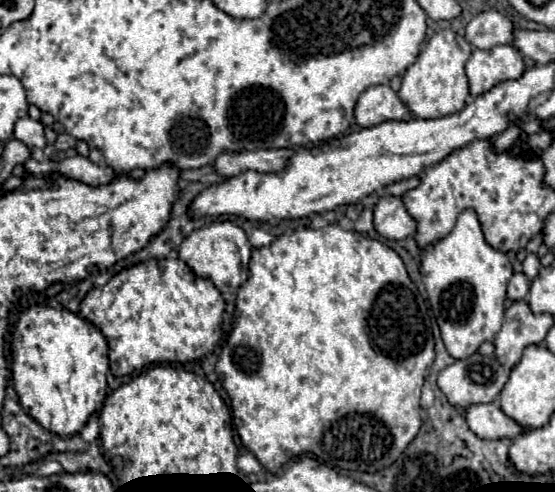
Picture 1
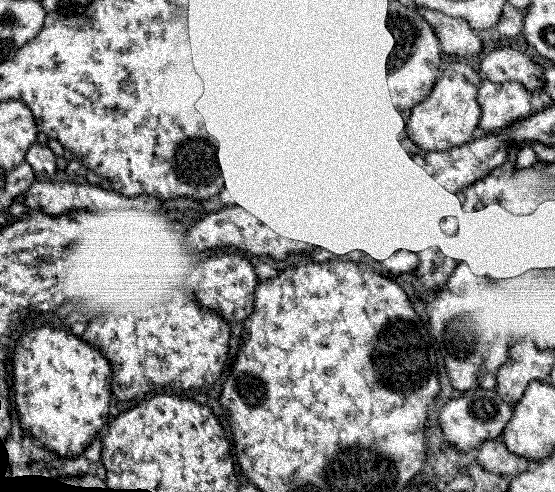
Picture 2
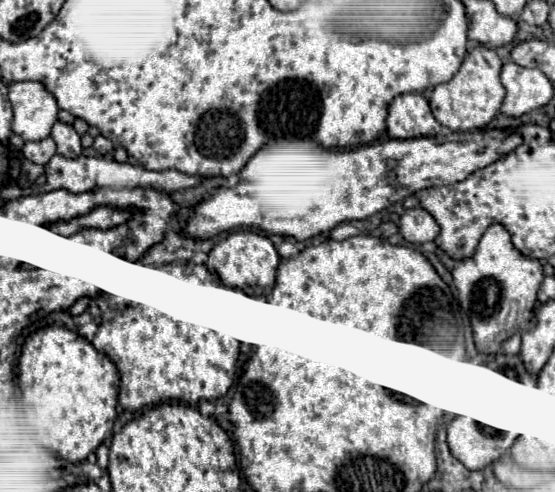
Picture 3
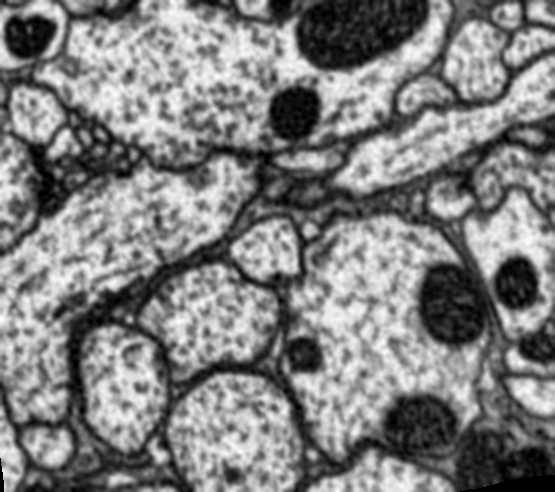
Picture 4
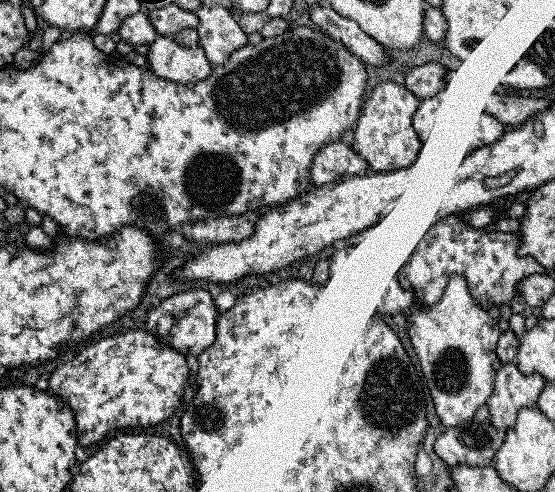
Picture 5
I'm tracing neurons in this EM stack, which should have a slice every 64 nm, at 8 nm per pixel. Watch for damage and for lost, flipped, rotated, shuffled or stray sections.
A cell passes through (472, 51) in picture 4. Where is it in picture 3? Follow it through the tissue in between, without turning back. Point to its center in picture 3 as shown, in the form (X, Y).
(470, 102)

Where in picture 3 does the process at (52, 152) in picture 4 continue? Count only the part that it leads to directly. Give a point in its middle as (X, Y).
(69, 144)

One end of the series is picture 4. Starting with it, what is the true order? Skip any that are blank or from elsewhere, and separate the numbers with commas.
4, 5, 1, 2, 3

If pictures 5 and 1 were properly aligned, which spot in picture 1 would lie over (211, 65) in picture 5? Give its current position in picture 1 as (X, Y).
(266, 2)

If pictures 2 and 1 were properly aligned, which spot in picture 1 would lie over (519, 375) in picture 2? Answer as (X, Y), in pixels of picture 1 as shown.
(514, 340)

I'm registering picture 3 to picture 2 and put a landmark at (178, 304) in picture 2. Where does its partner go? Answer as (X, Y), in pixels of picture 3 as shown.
(200, 278)

